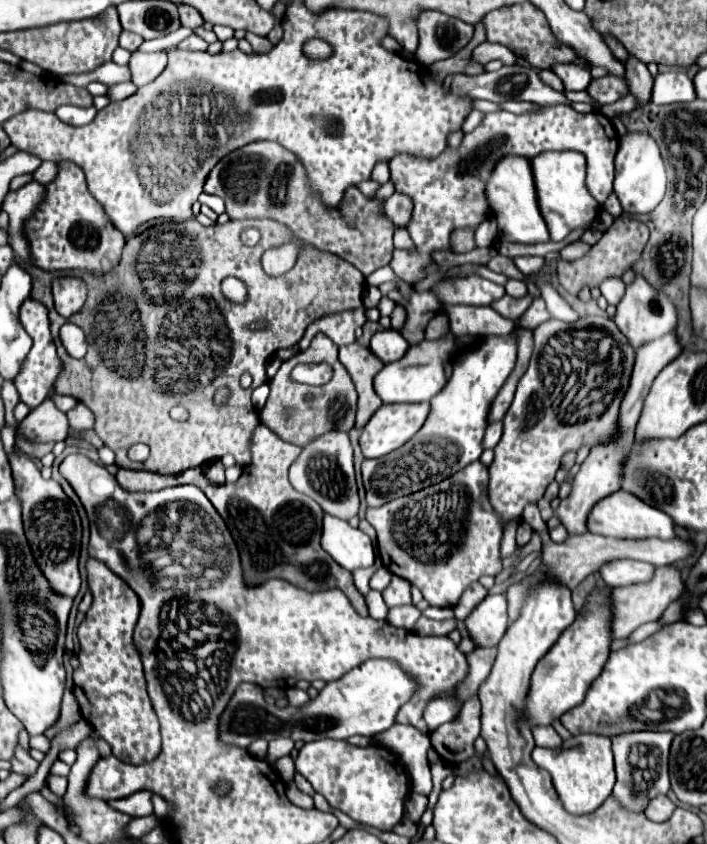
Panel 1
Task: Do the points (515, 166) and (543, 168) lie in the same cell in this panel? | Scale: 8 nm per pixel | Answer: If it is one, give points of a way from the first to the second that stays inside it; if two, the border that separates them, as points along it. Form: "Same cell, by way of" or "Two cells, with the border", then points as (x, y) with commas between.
Two cells, with the border (531, 160), (532, 172), (534, 172), (534, 178), (536, 181), (536, 192), (538, 193), (538, 204), (540, 205), (542, 216), (545, 218), (551, 240)

